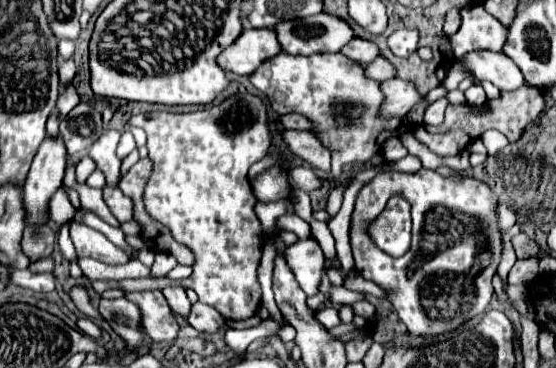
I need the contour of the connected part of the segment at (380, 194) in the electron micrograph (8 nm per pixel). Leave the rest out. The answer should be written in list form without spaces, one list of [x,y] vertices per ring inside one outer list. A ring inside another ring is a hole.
[[[425,167],[417,173],[379,173],[361,187],[351,215],[349,233],[355,271],[387,293],[387,299],[397,313],[401,313],[411,335],[443,335],[455,331],[459,325],[487,309],[493,297],[491,279],[501,255],[495,201],[495,193],[481,181],[465,175],[461,181],[451,181]],[[393,193],[403,195],[413,207],[411,249],[397,259],[377,249],[367,233],[369,223],[379,217],[385,209],[385,201]],[[479,251],[481,263],[473,263]]]

